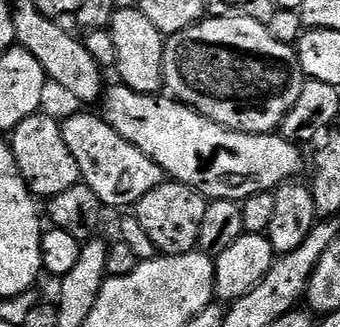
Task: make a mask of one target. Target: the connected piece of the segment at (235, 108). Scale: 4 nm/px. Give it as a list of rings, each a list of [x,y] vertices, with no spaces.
[[[205,18],[164,41],[164,82],[167,91],[172,91],[169,93],[180,103],[187,104],[195,112],[235,132],[275,133],[286,114],[290,114],[290,106],[298,102],[305,79],[297,49],[291,44],[278,42],[278,38],[270,34],[268,25],[254,18]]]

